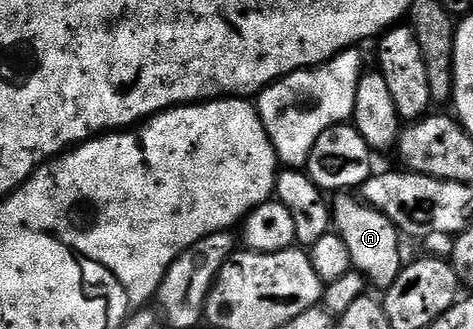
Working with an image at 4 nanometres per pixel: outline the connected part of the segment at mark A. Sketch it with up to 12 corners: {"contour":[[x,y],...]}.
{"contour":[[357,195],[332,200],[351,265],[390,288],[404,267],[397,226]]}

